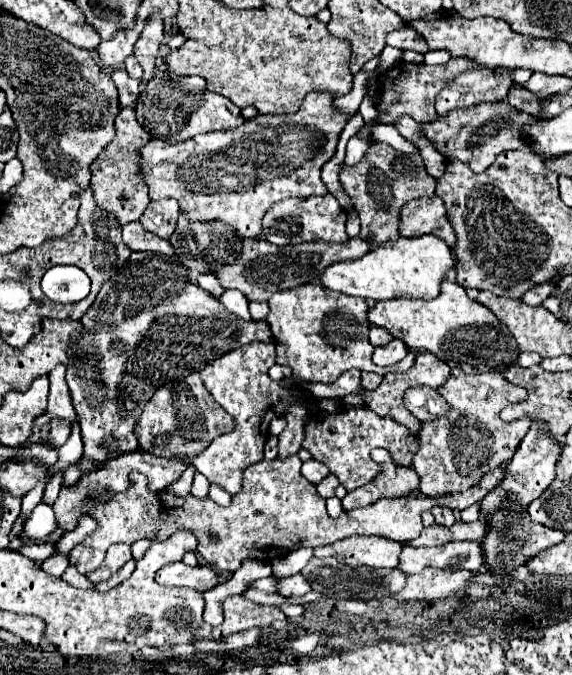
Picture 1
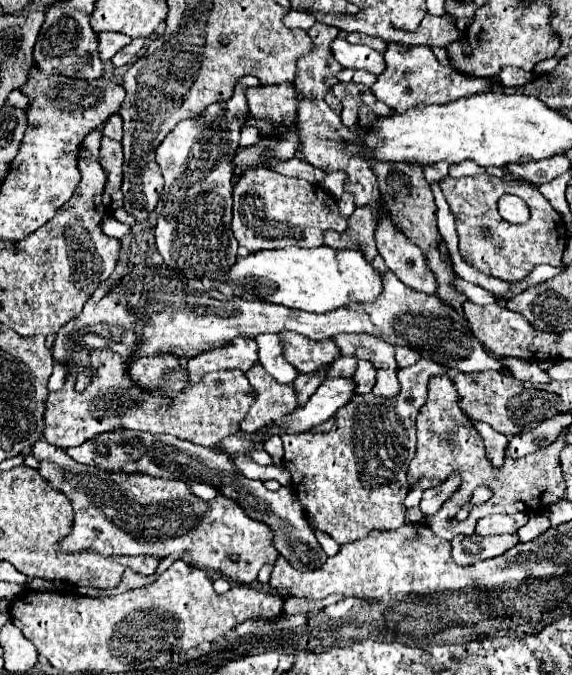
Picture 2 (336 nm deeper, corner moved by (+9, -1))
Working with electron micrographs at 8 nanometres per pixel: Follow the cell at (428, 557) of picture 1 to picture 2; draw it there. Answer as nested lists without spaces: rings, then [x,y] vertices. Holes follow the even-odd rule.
[[[504,534],[504,536],[456,536],[452,540],[452,558],[456,564],[476,564],[480,560],[488,560],[494,556],[504,554],[512,546],[516,546],[520,540],[516,534]]]

